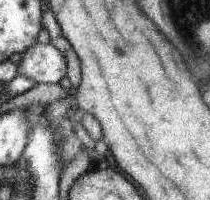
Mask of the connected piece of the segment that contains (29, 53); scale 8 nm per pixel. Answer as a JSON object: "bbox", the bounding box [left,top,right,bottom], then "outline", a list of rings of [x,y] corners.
{"bbox":[17,44,66,84],"outline":[[[33,44],[22,52],[17,64],[17,74],[27,76],[37,84],[55,84],[66,76],[66,63],[63,54],[50,44]]]}

